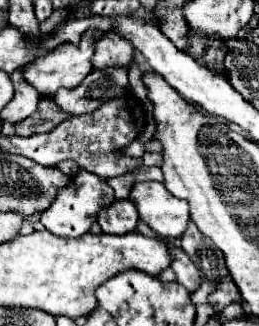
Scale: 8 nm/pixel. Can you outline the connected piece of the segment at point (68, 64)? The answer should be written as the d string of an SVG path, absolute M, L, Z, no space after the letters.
M89 28L83 36L79 44L59 44L57 48L45 52L41 58L35 58L31 64L25 66L23 76L25 80L39 90L41 96L53 96L61 86L65 88L75 88L81 84L81 80L93 70L91 58L95 54L95 42L101 40L103 32L97 32L97 28Z

